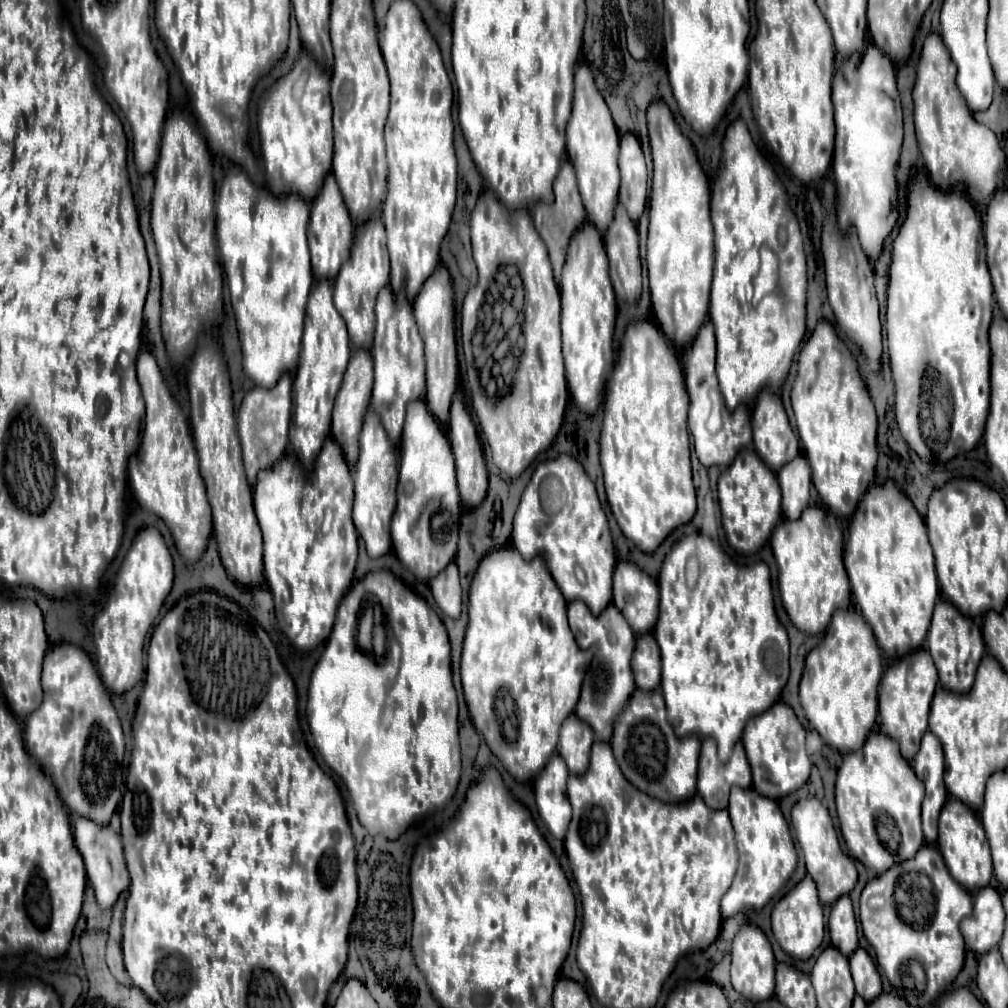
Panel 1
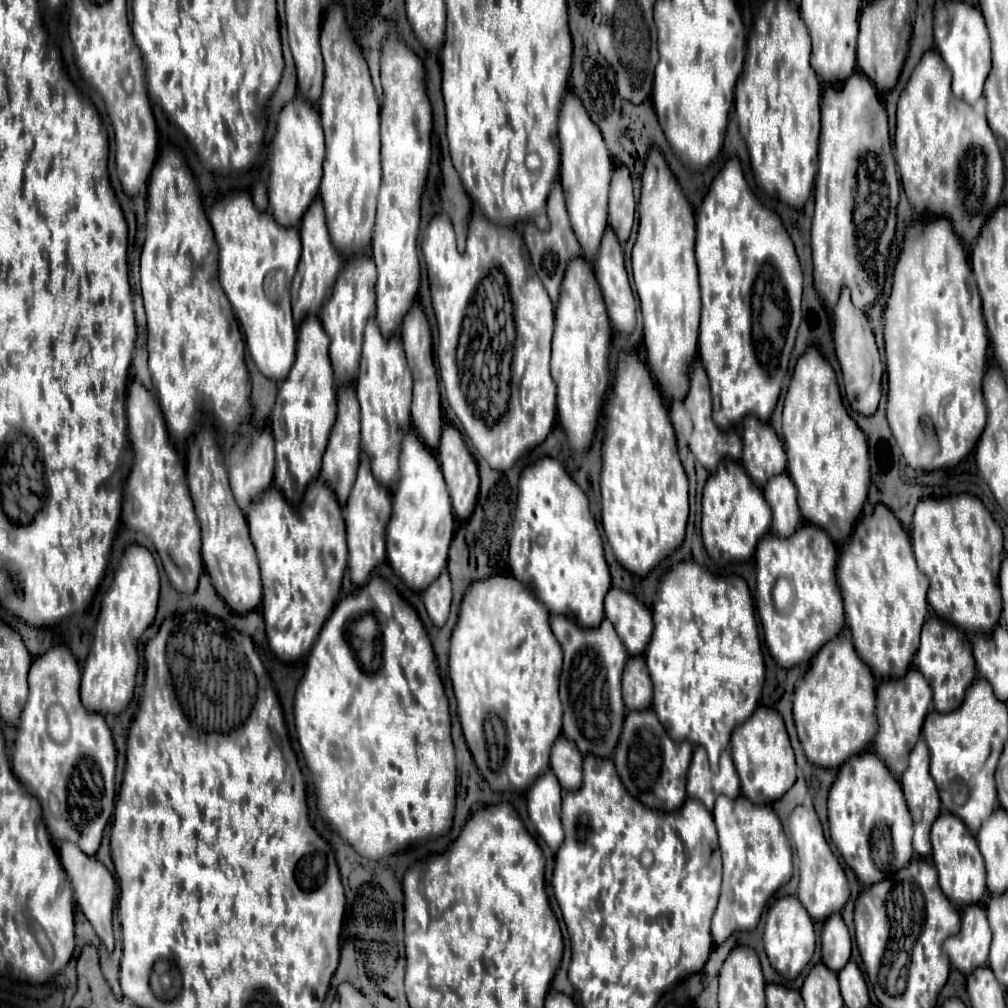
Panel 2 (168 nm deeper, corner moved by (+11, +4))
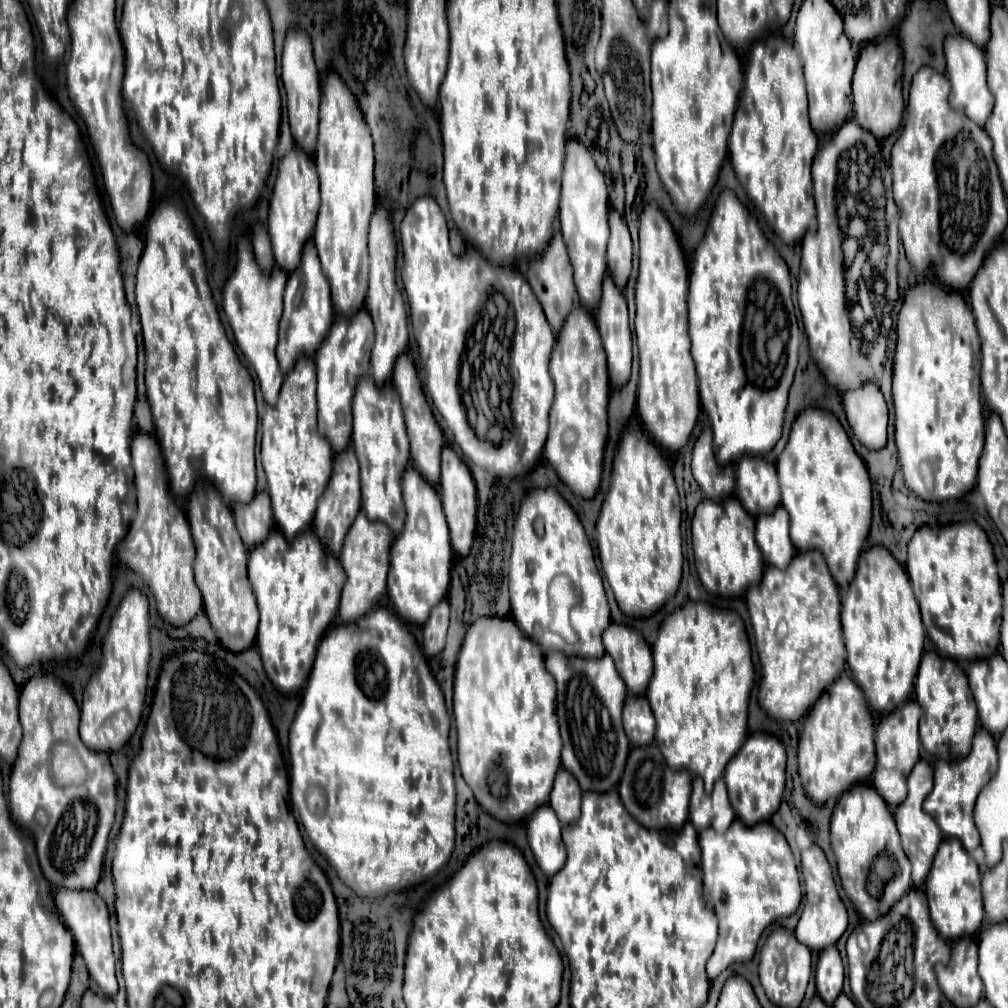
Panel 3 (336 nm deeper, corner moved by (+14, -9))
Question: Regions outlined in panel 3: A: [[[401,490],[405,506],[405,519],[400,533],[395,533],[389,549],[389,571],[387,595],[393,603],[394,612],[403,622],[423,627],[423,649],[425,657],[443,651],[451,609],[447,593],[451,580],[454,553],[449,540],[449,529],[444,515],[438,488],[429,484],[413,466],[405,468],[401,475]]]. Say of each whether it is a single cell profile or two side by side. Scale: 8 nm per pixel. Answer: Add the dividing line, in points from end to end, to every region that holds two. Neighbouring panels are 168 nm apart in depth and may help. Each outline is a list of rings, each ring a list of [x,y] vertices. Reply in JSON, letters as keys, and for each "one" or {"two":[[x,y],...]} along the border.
{"A":{"two":[[445,598],[430,611],[427,619],[421,625]]}}

